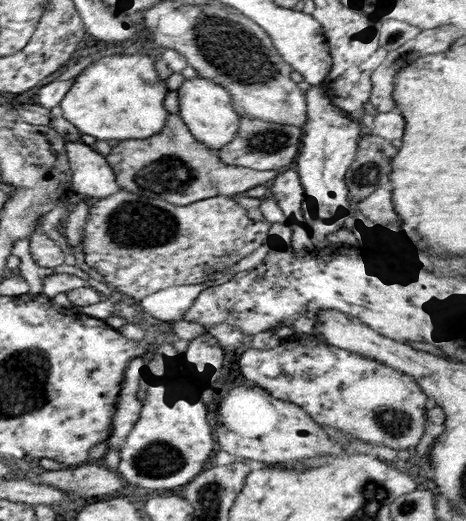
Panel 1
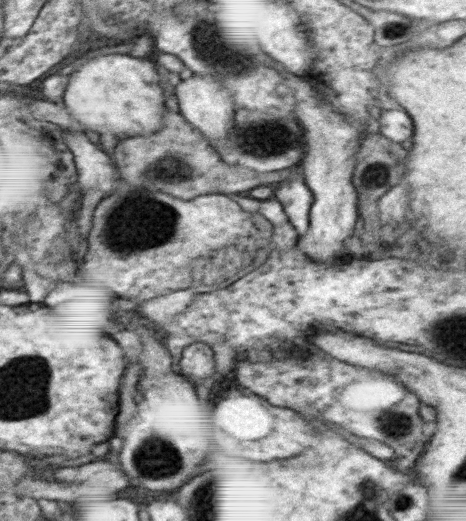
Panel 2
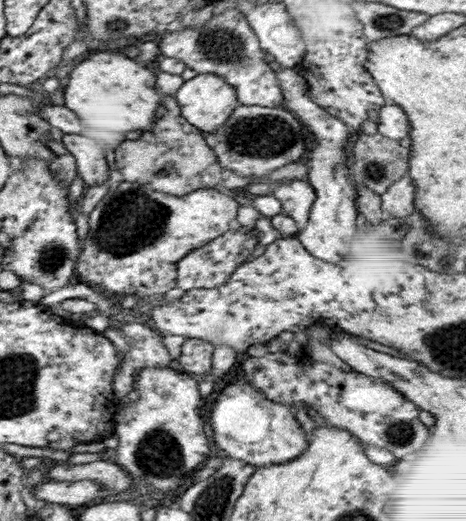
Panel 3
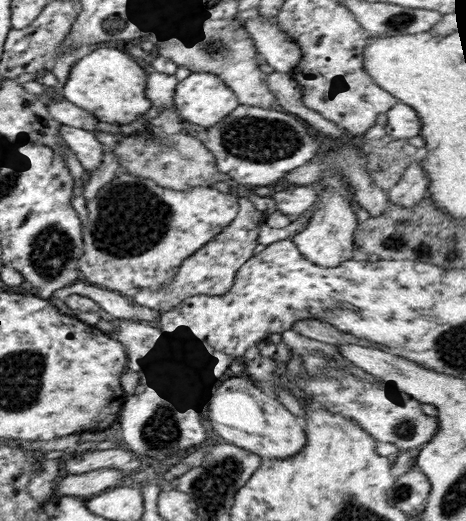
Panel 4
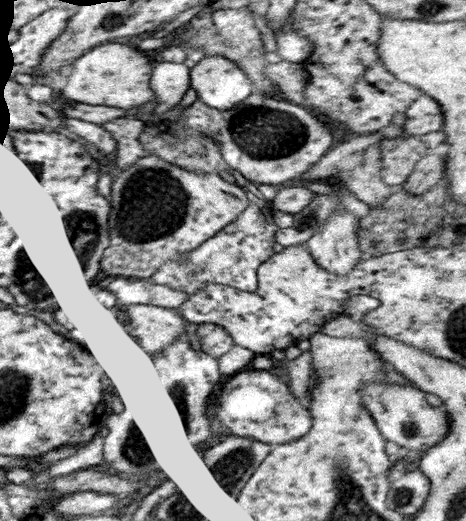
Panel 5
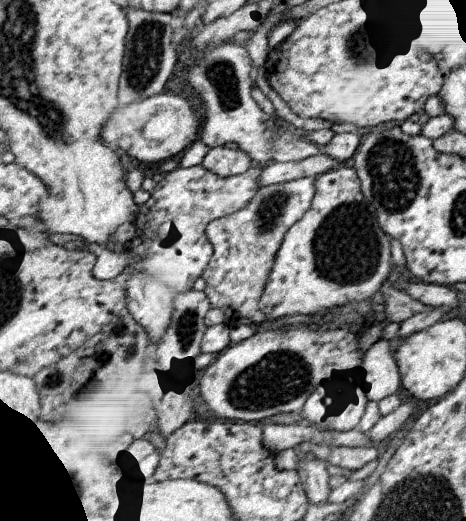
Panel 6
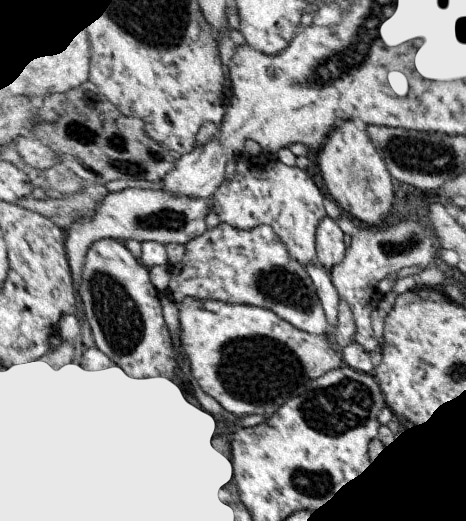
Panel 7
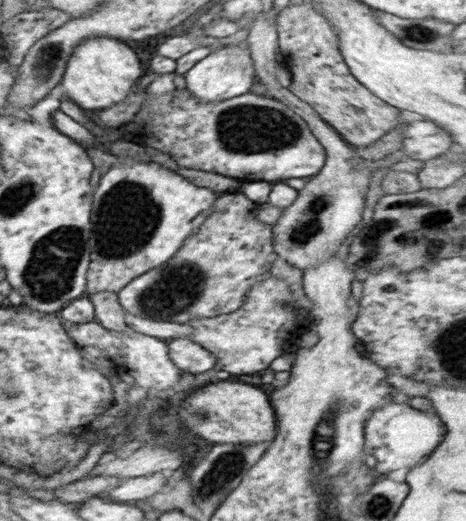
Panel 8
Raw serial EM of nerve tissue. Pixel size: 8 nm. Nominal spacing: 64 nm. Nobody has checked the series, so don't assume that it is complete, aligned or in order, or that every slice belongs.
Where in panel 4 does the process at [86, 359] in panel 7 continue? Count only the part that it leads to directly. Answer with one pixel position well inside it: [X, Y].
[202, 100]

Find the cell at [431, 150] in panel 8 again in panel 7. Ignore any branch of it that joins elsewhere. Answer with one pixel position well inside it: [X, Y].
[6, 181]

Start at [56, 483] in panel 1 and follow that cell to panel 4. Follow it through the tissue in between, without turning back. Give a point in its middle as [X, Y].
[118, 459]

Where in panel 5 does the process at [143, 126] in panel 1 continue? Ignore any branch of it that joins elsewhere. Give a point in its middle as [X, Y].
[113, 77]

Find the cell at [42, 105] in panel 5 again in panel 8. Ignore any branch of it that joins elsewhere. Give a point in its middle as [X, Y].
[1, 77]

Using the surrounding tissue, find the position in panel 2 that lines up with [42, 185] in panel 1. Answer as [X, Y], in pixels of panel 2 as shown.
[48, 187]

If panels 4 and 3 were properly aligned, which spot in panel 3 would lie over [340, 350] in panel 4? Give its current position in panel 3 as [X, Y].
[346, 354]

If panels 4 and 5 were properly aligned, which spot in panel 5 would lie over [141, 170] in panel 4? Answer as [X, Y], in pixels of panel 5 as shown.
[164, 158]

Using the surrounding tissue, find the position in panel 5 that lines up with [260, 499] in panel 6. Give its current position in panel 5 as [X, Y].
[338, 26]

